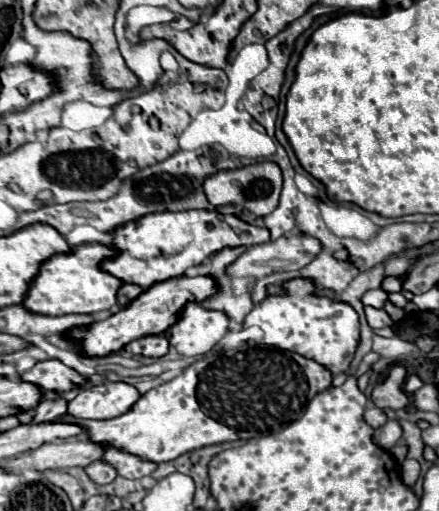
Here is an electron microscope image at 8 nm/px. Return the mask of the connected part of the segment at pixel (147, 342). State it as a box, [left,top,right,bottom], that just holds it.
[127,335,169,357]

